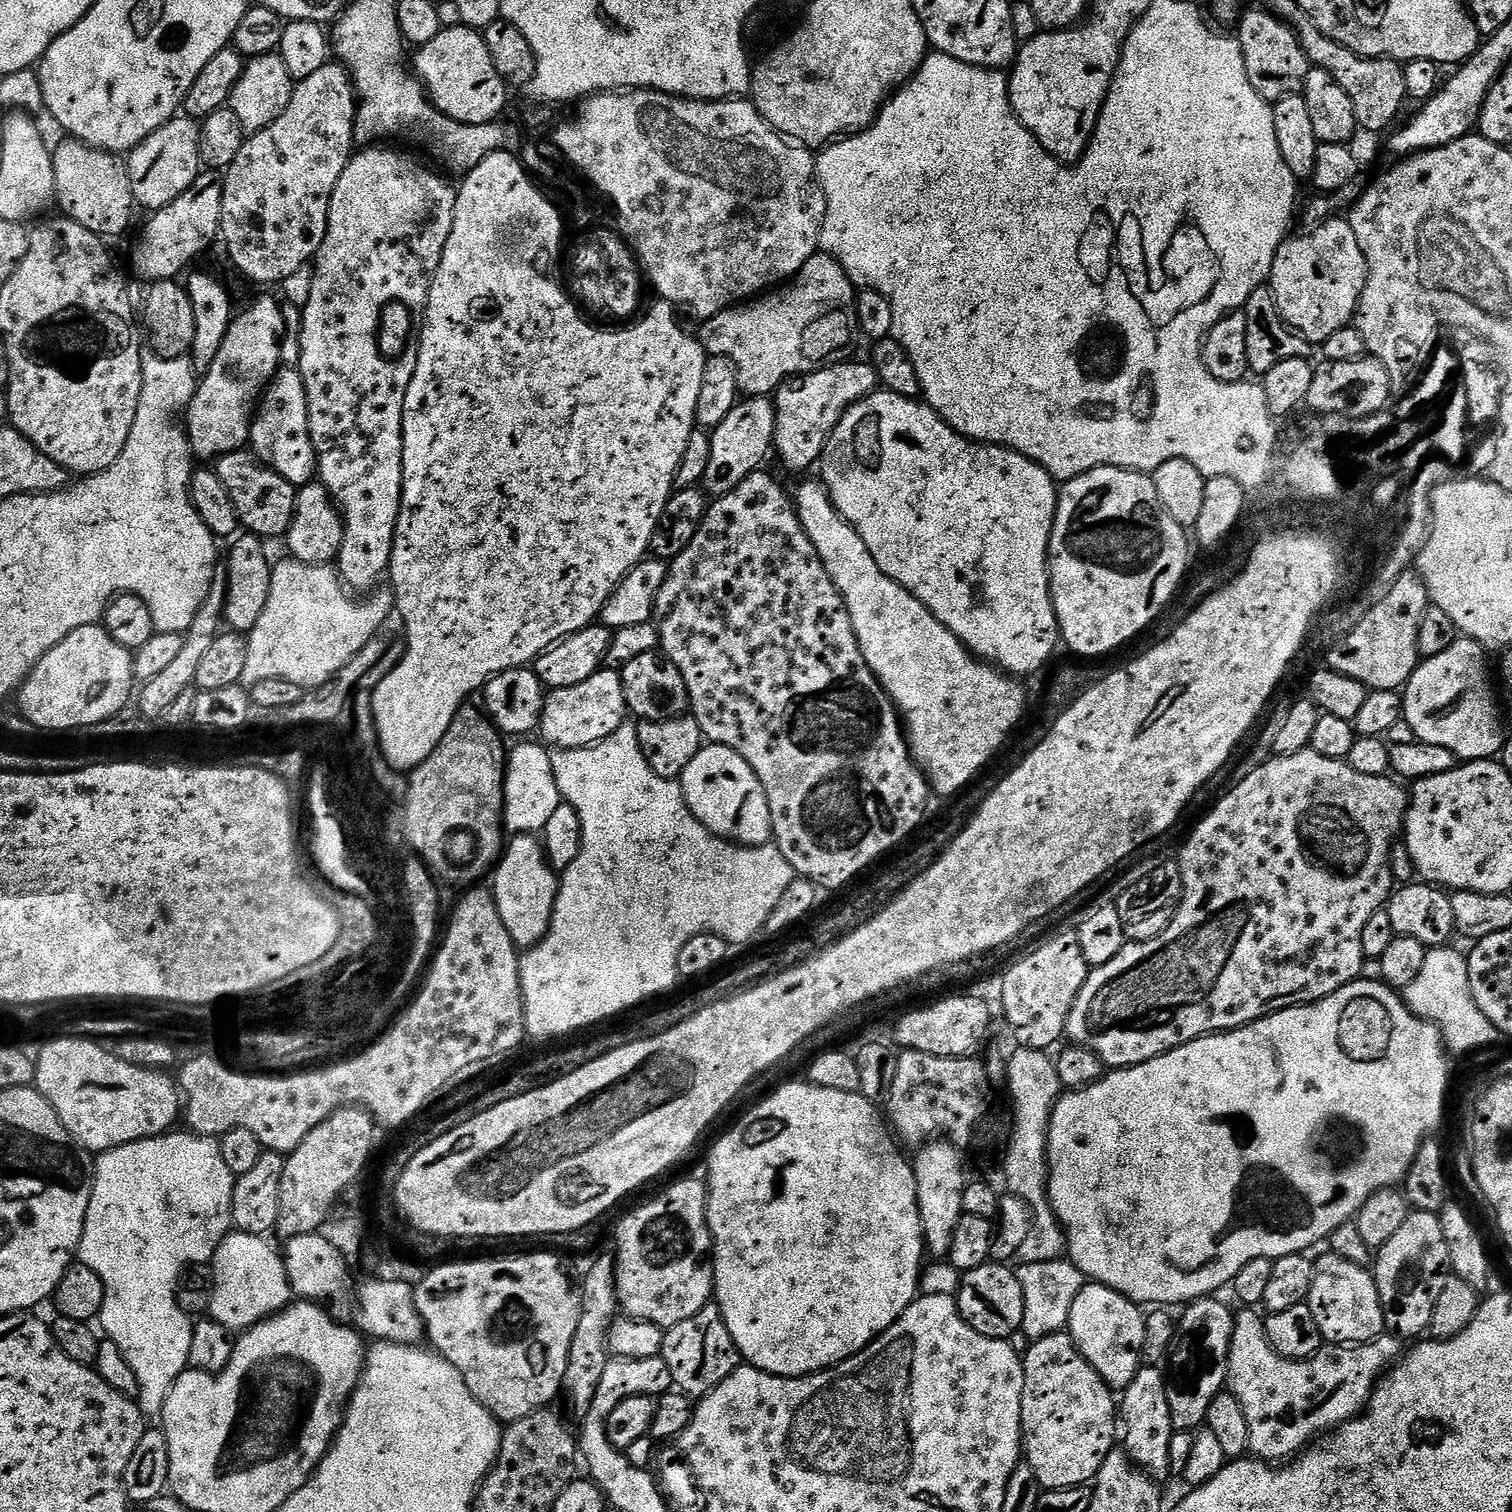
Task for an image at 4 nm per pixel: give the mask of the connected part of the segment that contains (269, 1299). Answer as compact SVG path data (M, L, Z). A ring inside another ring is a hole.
M233 1230L226 1238L222 1238L222 1242L214 1250L213 1256L216 1257L210 1260L212 1274L216 1277L210 1316L222 1326L226 1326L228 1331L233 1334L243 1333L260 1321L267 1320L268 1317L274 1316L278 1312L283 1312L290 1303L290 1296L286 1291L284 1258L270 1241L271 1239L263 1236Z

